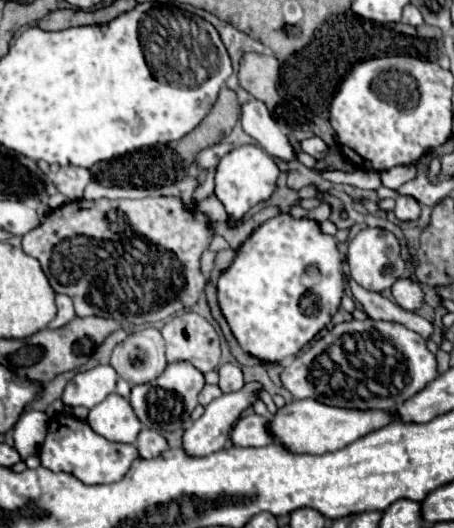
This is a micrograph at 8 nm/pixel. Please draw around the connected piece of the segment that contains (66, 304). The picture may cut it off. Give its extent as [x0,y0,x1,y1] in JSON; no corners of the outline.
[47,295,75,329]

